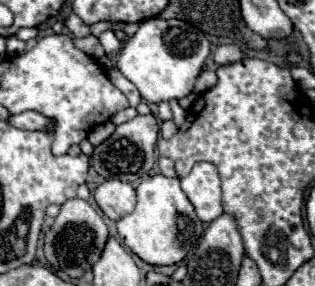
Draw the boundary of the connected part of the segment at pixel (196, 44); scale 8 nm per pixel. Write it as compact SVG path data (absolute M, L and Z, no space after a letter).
M144 20L138 32L118 52L116 68L140 90L146 102L170 102L188 96L194 90L194 82L210 54L210 42L202 30L192 28L182 20Z

